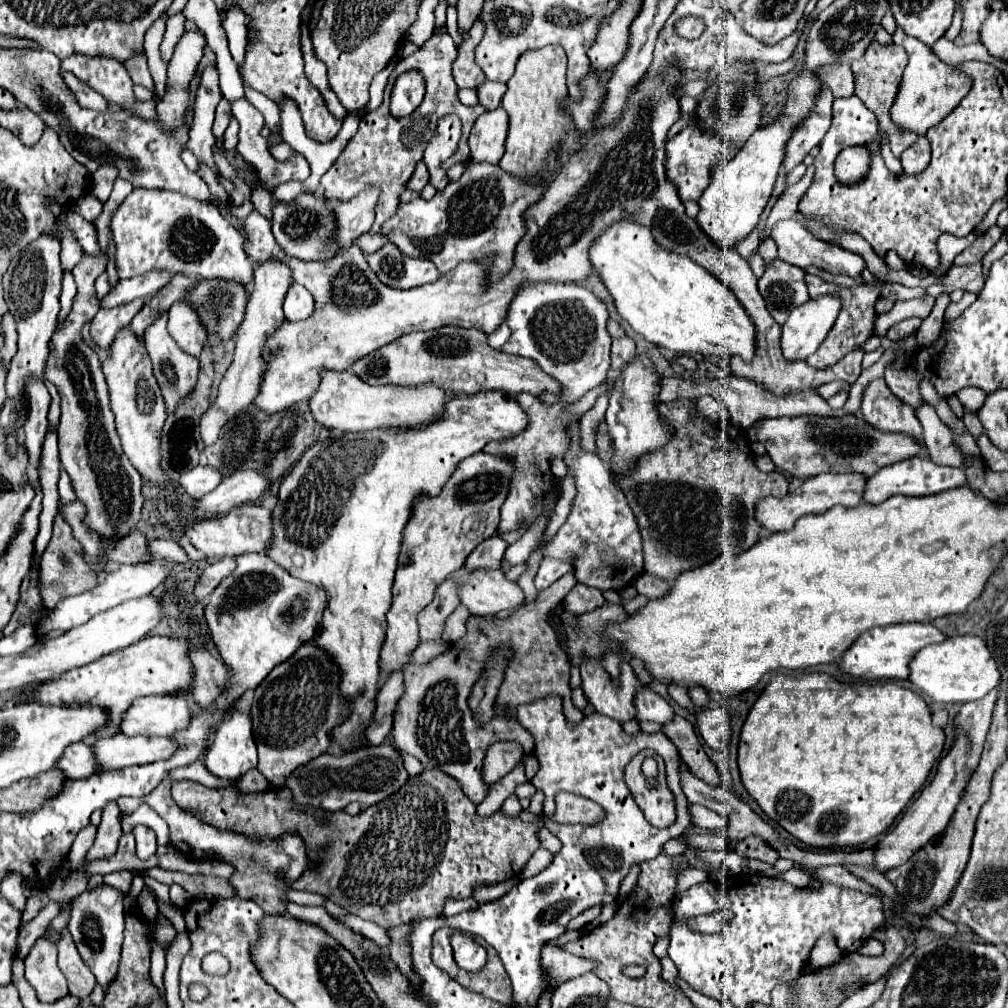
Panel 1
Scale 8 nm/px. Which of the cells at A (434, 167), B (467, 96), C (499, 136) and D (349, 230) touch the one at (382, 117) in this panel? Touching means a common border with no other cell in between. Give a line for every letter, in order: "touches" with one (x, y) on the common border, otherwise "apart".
A: touches (433, 134)
B: touches (462, 103)
C: touches (470, 132)
D: touches (358, 194)

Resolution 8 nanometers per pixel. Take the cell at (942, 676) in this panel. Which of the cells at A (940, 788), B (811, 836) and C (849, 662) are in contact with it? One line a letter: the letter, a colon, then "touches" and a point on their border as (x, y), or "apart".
A: touches (981, 697)
B: touches (921, 694)
C: touches (915, 654)

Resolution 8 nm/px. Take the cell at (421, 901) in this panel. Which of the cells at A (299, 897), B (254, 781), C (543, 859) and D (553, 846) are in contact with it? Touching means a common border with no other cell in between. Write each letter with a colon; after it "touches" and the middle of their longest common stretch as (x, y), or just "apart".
A: touches (310, 891)
B: touches (250, 792)
C: touches (527, 861)
D: touches (537, 836)

